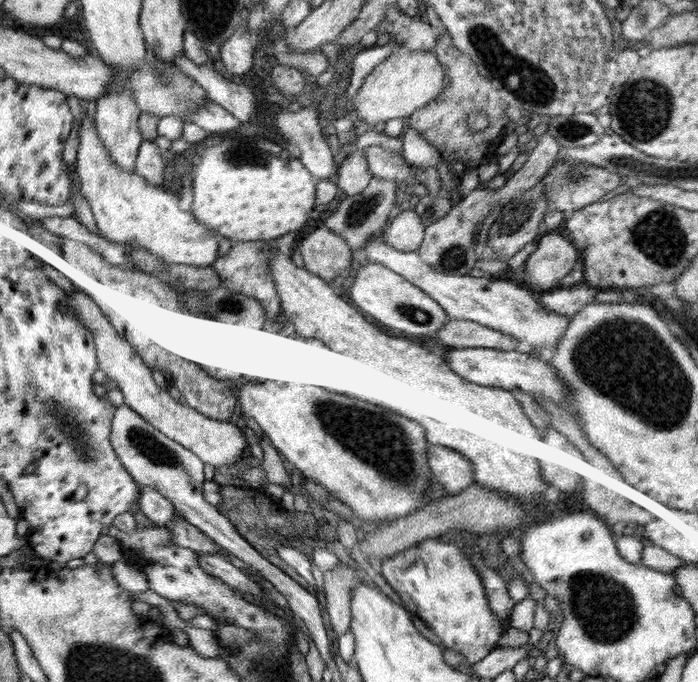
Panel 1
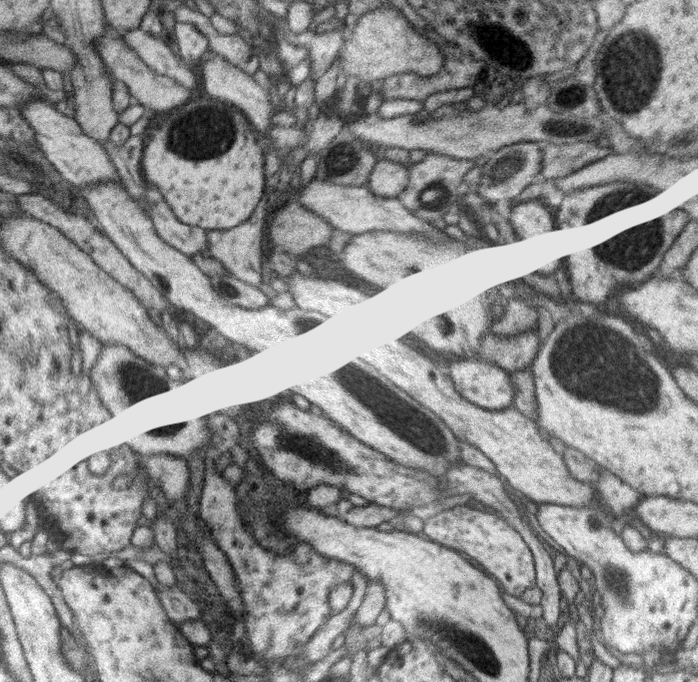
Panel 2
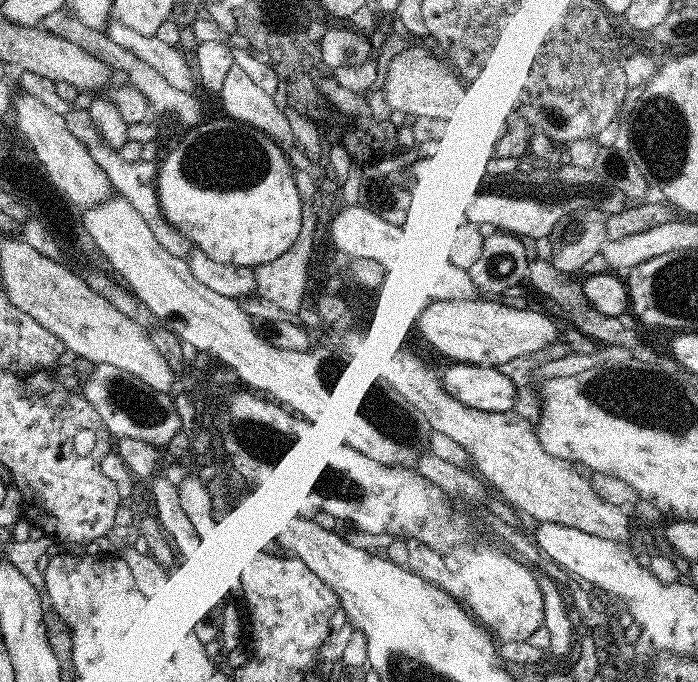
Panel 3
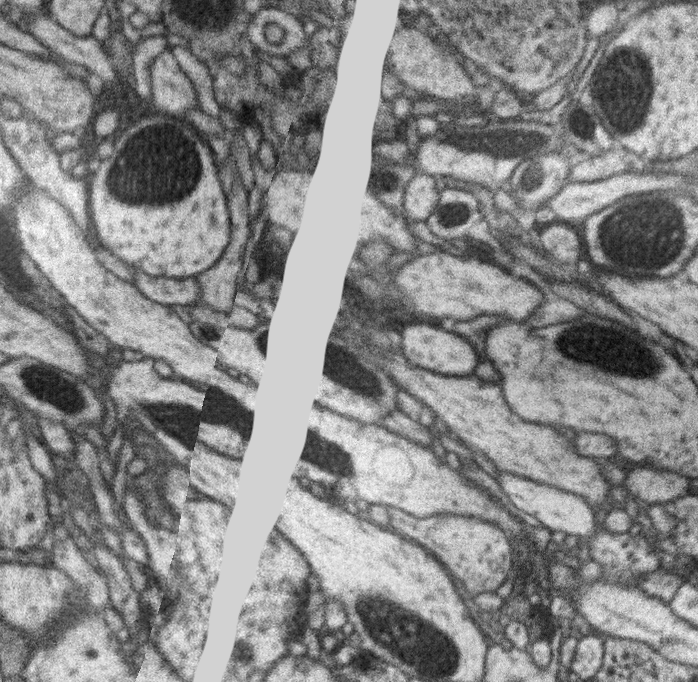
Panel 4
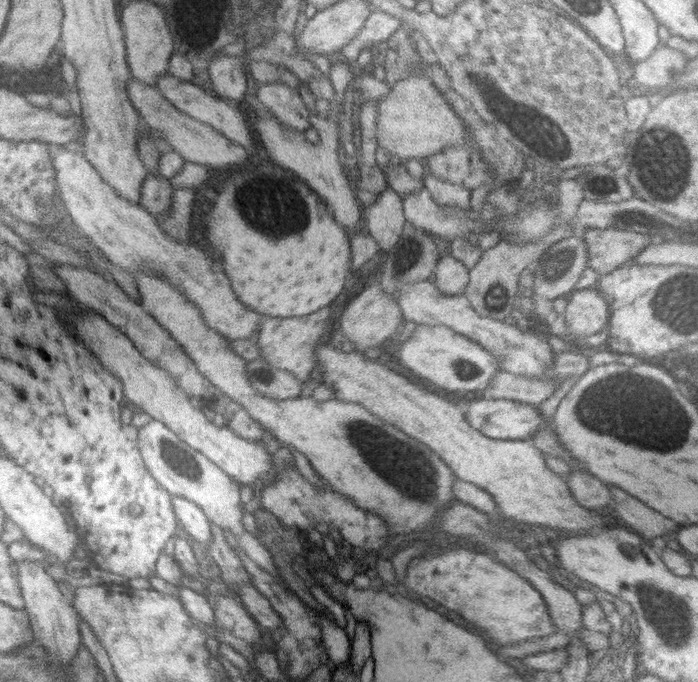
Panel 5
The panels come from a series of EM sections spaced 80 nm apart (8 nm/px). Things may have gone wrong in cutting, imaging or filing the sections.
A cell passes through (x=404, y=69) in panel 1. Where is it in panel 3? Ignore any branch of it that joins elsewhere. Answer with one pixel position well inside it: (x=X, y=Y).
(x=417, y=84)

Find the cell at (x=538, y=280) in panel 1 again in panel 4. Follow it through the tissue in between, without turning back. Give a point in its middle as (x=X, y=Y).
(x=559, y=241)

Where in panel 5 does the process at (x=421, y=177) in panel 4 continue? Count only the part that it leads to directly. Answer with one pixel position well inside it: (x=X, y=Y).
(x=450, y=277)

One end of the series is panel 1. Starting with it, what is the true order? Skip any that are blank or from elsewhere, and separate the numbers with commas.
1, 5, 2, 3, 4

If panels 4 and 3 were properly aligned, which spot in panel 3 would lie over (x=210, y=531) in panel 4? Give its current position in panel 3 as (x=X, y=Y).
(x=282, y=584)

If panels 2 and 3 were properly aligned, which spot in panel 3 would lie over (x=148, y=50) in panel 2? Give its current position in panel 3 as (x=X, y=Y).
(x=165, y=63)

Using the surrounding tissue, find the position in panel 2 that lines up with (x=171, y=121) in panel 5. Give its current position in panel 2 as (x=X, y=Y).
(x=141, y=79)

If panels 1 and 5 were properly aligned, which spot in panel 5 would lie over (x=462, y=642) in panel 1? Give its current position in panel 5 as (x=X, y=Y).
(x=515, y=632)

